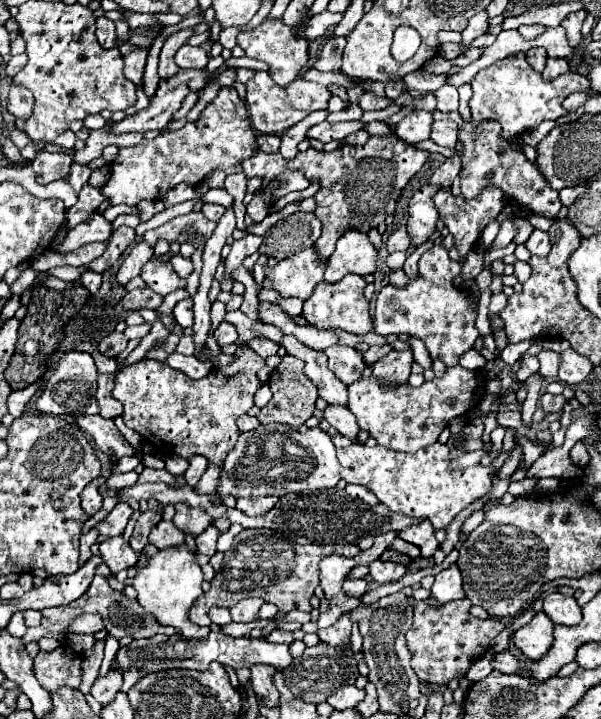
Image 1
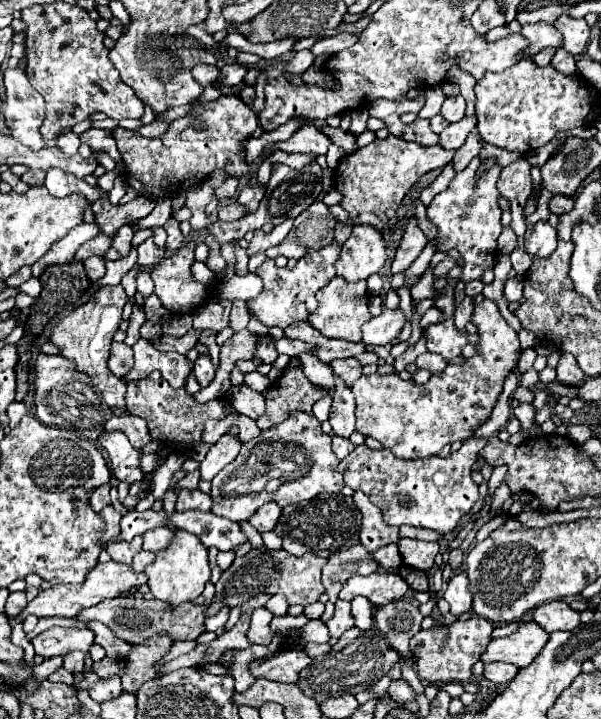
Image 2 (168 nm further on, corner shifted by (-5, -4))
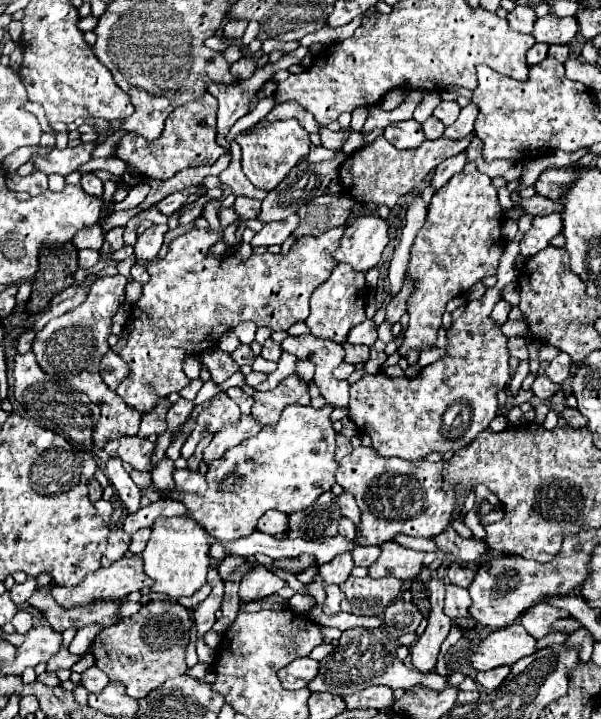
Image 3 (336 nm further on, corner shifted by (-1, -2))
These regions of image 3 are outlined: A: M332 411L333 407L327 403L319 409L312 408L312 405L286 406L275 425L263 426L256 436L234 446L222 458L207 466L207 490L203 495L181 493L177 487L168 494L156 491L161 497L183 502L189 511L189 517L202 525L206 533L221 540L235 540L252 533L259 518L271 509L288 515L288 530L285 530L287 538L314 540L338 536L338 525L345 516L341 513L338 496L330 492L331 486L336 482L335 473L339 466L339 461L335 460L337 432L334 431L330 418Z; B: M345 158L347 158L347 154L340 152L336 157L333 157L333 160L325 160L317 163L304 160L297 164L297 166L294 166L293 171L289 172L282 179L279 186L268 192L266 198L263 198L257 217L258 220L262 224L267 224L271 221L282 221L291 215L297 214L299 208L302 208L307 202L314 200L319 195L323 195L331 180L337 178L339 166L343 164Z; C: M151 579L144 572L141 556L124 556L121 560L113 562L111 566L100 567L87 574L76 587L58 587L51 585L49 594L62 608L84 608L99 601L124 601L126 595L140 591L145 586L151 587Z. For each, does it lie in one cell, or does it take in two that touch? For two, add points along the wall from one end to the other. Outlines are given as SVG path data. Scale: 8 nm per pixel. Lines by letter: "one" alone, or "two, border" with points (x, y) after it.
A: two, border (330, 490), (324, 491), (308, 507), (292, 511), (288, 515)
B: one
C: one

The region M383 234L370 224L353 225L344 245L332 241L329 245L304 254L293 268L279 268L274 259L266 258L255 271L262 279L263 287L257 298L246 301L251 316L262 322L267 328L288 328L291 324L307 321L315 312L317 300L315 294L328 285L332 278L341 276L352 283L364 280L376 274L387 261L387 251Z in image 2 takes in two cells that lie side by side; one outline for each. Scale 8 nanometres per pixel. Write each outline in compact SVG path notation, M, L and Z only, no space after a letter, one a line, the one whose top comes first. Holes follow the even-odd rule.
M370 224L353 225L335 262L336 275L355 283L376 274L387 261L384 240L383 234Z
M332 241L320 250L304 254L293 268L279 268L274 264L274 259L266 258L255 271L262 279L264 288L257 298L246 301L249 314L256 317L267 328L285 329L291 324L307 321L317 307L315 294L337 276L335 262L338 261L341 251L342 245Z

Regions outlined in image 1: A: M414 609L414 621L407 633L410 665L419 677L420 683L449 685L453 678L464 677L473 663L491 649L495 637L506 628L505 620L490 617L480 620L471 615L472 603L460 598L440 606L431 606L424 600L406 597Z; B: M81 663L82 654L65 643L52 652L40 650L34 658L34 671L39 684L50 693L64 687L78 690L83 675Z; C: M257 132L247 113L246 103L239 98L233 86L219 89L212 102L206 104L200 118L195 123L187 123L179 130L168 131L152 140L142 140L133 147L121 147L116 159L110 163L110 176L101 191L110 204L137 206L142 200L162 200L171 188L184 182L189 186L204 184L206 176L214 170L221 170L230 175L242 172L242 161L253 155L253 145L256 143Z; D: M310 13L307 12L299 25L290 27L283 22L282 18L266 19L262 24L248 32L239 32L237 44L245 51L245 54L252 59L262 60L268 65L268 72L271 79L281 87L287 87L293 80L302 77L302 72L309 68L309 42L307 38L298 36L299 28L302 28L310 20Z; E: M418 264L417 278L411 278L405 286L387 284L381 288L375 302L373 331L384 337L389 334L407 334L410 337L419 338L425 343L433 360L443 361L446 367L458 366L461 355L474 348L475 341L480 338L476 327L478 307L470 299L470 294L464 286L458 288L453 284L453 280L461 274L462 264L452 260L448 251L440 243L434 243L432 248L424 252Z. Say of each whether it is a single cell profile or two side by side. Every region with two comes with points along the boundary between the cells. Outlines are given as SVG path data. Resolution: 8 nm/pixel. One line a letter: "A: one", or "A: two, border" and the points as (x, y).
A: one
B: one
C: one
D: one
E: one

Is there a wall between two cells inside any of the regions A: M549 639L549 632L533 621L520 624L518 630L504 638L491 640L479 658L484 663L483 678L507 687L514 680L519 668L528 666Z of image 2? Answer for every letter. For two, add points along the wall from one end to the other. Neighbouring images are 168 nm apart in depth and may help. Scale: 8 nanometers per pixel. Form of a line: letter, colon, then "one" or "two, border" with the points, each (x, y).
A: two, border (485, 665), (492, 661), (508, 661), (518, 668)

